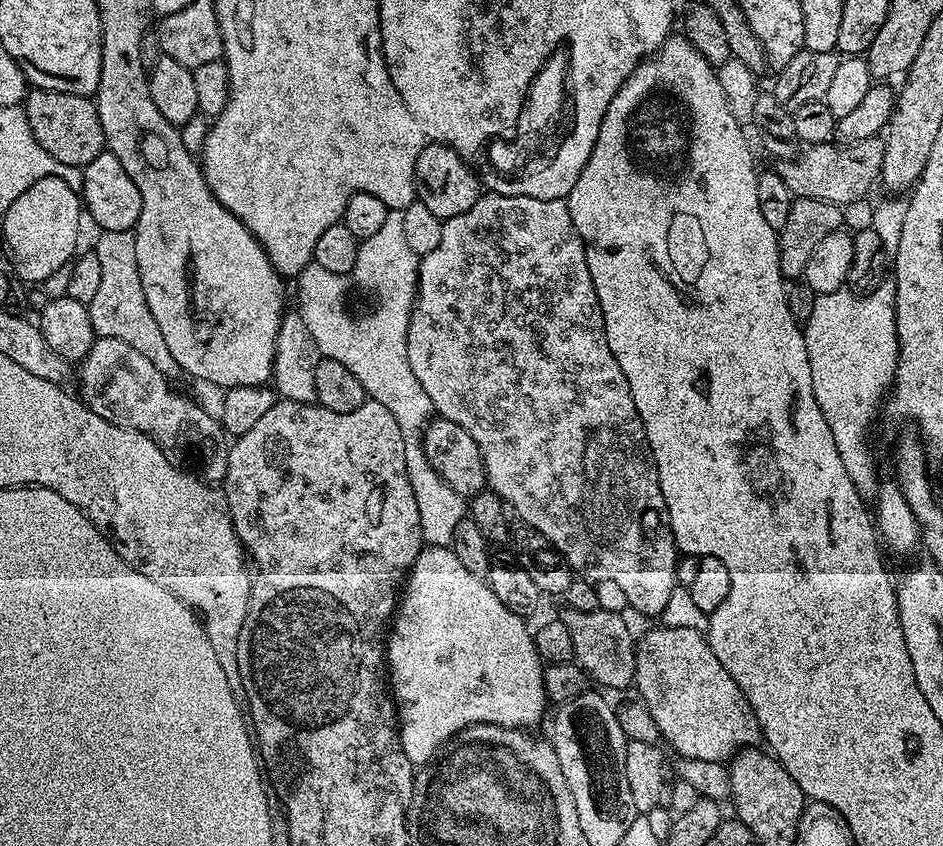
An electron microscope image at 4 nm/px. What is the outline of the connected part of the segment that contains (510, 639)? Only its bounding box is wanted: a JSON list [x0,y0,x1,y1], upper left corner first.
[386,546,550,766]

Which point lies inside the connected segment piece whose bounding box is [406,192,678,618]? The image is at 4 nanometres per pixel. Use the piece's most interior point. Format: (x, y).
(507, 336)

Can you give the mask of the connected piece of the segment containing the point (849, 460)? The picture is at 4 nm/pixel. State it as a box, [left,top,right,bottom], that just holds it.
[802,279,900,497]

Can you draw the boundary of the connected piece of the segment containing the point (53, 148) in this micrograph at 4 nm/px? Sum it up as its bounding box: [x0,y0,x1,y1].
[22,88,105,169]

